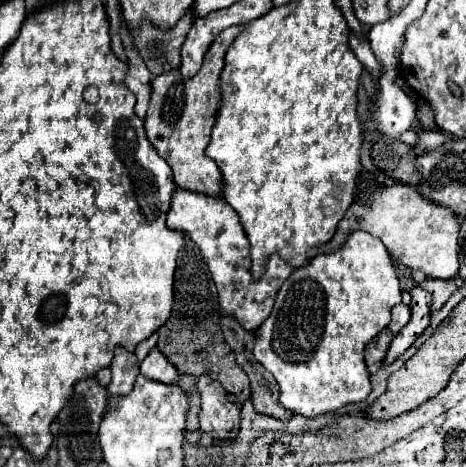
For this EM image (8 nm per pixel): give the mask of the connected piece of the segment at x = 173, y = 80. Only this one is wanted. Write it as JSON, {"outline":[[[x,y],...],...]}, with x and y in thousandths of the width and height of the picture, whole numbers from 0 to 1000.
{"outline":[[[521,54],[491,58],[457,88],[436,126],[436,143],[418,165],[397,169],[384,161],[384,148],[376,148],[333,165],[324,178],[324,221],[311,251],[311,281],[333,323],[367,353],[376,396],[388,405],[479,422],[474,362],[453,336],[440,332],[440,319],[474,225],[474,152],[483,139],[483,109],[517,62]]]}

